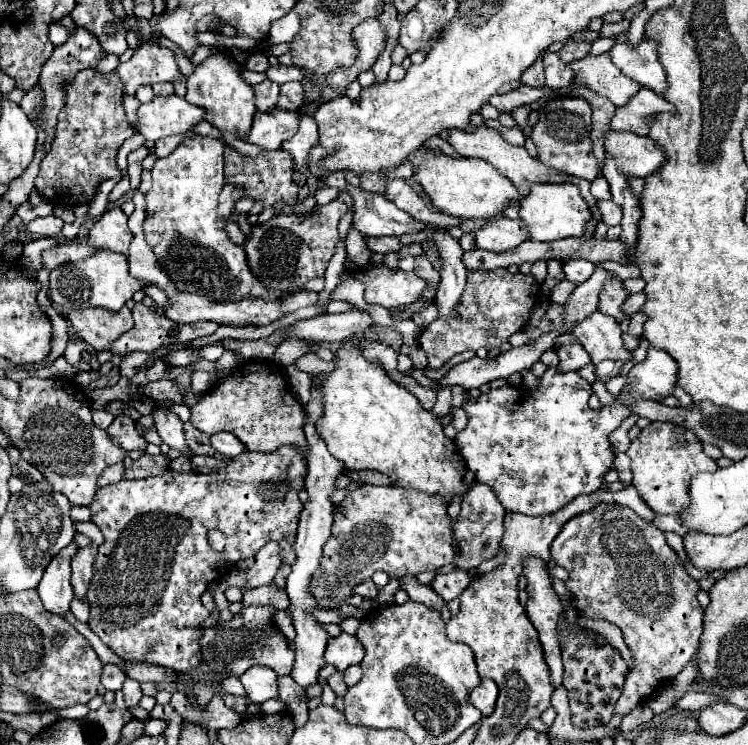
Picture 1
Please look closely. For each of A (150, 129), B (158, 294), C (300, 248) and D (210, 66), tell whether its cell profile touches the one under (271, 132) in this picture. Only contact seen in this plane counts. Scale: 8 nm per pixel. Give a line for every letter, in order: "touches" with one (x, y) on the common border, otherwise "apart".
A: apart
B: apart
C: apart
D: touches (251, 125)

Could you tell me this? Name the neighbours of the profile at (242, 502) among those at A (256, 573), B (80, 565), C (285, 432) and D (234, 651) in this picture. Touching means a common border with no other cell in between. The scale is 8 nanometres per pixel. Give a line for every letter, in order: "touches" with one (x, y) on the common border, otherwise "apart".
A: touches (268, 543)
B: touches (92, 572)
C: touches (277, 450)
D: touches (199, 645)

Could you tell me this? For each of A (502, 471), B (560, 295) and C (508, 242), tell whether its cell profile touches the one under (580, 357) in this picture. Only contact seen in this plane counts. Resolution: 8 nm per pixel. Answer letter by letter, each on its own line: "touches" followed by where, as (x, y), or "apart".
A: touches (565, 371)
B: apart
C: apart

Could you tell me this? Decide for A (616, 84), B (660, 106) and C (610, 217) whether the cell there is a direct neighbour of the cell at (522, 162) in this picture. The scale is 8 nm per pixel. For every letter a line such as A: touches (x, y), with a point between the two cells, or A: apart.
A: apart
B: apart
C: touches (599, 209)

